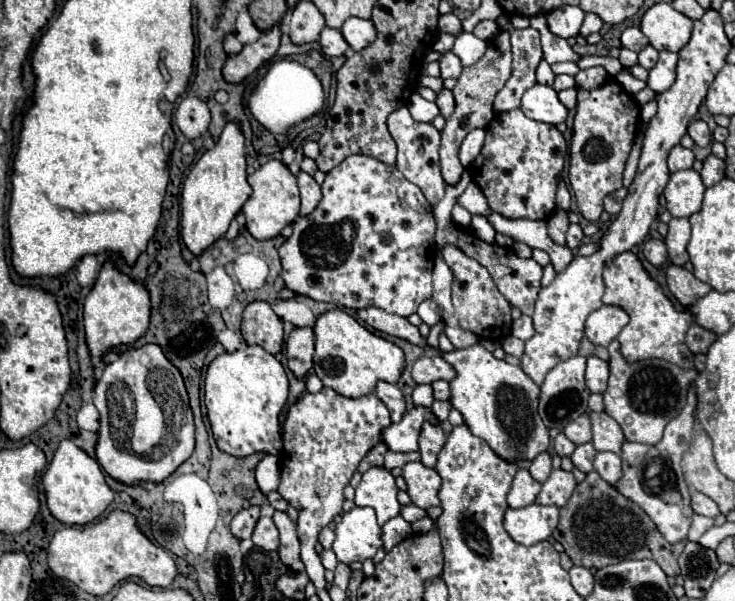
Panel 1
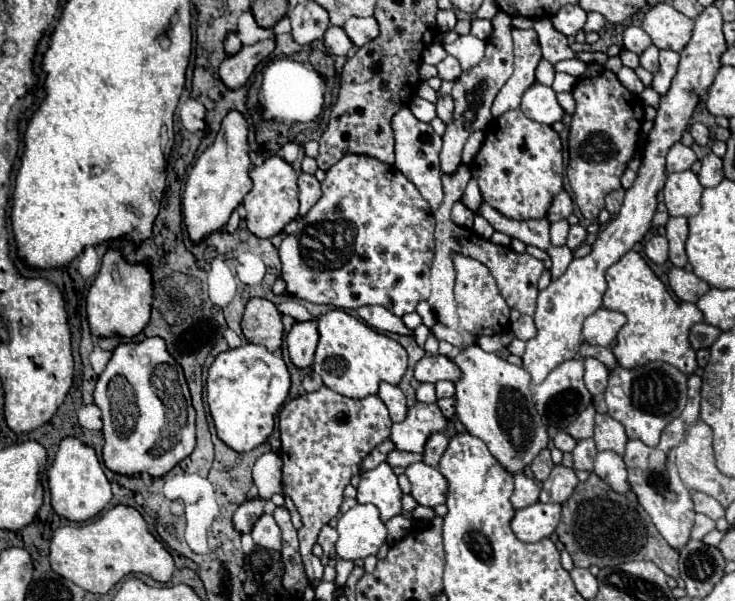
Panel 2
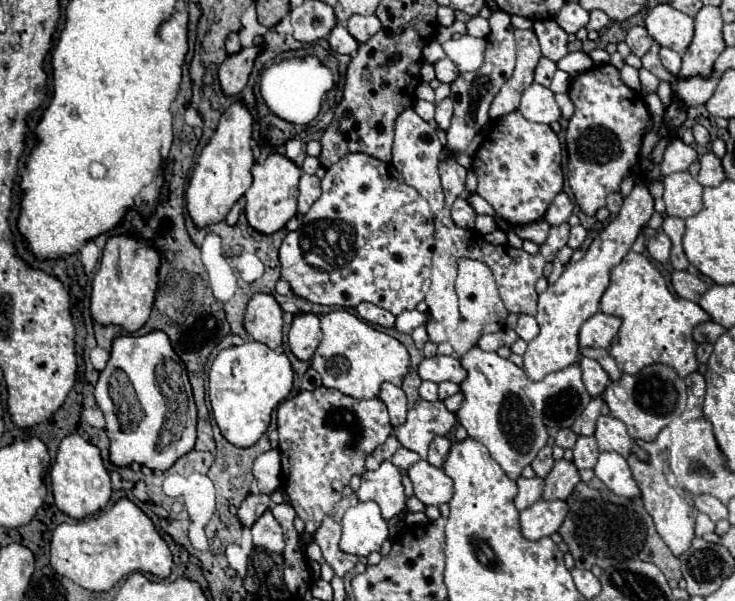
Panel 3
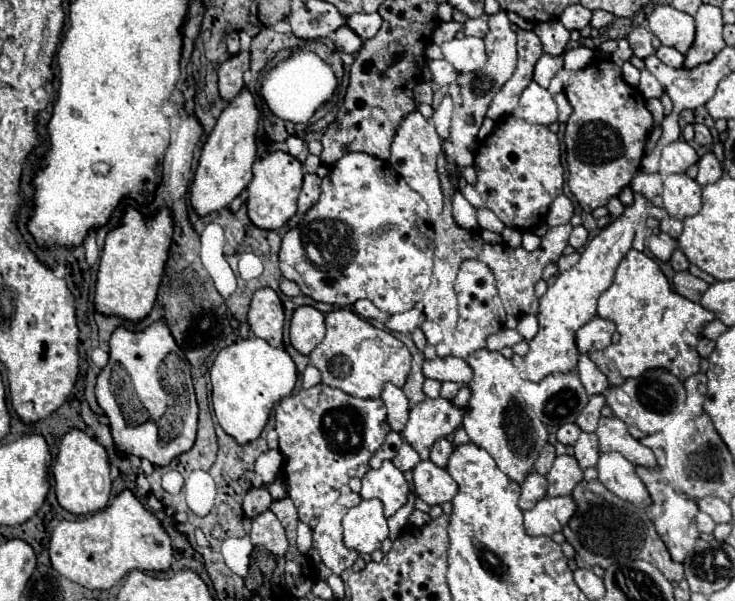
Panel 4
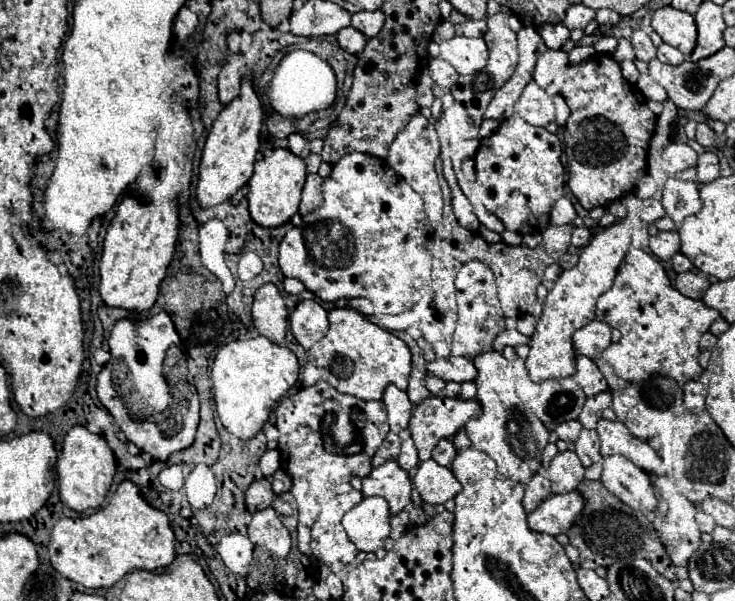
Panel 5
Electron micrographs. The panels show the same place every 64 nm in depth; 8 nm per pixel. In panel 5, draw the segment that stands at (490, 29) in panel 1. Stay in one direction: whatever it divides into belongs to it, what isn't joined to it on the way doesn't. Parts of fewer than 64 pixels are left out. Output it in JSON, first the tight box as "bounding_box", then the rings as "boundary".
{"bounding_box":[460,18,486,38],"boundary":[[[468,18],[462,26],[460,26],[462,34],[468,36],[468,38],[480,38],[486,34],[486,20],[474,20],[474,18]]]}

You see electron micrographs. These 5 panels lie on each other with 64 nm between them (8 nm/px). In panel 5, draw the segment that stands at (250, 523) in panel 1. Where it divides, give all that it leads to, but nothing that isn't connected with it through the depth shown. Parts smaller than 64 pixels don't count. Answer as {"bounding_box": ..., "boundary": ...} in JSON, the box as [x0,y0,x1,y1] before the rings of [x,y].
{"bounding_box":[246,478,274,512],"boundary":[[[262,478],[254,484],[250,484],[250,488],[246,490],[246,508],[248,508],[248,512],[266,510],[266,508],[270,508],[272,500],[274,500],[274,492],[270,488],[268,478]]]}

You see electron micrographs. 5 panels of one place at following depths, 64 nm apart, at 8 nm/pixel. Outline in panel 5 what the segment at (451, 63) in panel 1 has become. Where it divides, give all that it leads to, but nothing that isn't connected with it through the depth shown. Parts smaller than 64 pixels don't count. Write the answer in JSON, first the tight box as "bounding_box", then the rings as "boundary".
{"bounding_box":[428,58,458,88],"boundary":[[[430,58],[428,72],[440,88],[452,88],[458,80],[458,72],[442,58]]]}

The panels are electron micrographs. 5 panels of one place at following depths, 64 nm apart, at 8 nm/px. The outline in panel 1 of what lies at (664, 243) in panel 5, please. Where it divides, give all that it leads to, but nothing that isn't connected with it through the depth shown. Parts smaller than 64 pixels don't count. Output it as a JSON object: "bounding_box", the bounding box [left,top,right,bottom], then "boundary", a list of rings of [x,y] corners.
{"bounding_box":[642,238,666,266],"boundary":[[[654,238],[646,240],[642,252],[644,252],[646,260],[650,264],[654,264],[654,266],[660,266],[660,264],[666,262],[666,244],[664,244],[662,238],[658,238],[658,240],[654,240]]]}

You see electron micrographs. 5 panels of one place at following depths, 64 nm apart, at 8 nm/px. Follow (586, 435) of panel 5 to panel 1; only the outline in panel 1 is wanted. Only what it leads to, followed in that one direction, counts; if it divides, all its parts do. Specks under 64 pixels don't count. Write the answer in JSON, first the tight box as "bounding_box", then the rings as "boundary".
{"bounding_box":[572,442,596,472],"boundary":[[[586,442],[586,444],[576,446],[576,450],[574,450],[574,454],[572,454],[572,462],[574,462],[574,466],[576,466],[578,470],[590,472],[590,470],[592,470],[594,456],[596,456],[596,450],[594,450],[592,442]]]}

